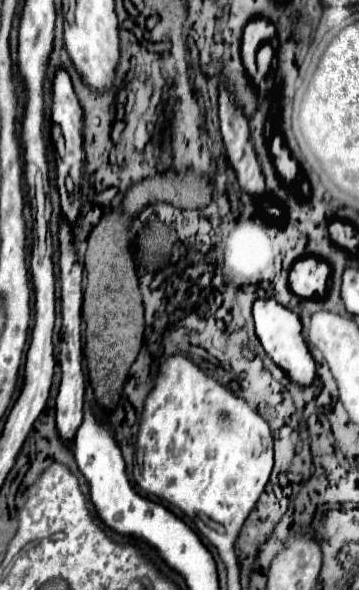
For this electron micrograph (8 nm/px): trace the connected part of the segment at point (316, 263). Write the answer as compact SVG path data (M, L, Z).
M318 256L298 260L290 270L290 288L302 298L320 300L326 296L330 264Z

